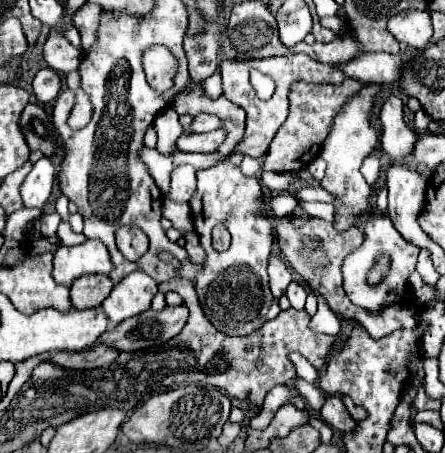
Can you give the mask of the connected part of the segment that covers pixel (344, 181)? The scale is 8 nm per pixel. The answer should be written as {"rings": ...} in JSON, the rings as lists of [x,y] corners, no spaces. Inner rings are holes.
{"rings":[[[365,85],[361,91],[357,91],[347,101],[347,105],[343,105],[337,111],[337,115],[331,123],[331,131],[321,147],[321,157],[327,161],[327,173],[325,173],[325,179],[321,181],[321,187],[337,197],[337,201],[335,201],[335,209],[337,209],[335,229],[339,229],[339,231],[351,227],[359,219],[359,215],[369,209],[367,199],[371,195],[371,187],[365,181],[365,177],[361,175],[359,167],[361,167],[363,159],[377,145],[377,131],[371,125],[371,117],[375,111],[375,99],[377,99],[379,91],[381,91],[379,85]]]}

